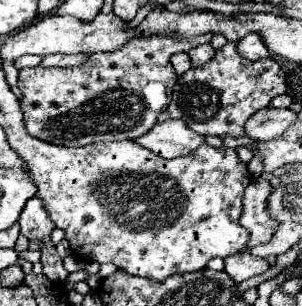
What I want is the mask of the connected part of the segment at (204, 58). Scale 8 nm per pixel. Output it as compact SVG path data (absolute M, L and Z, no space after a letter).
M201 44L197 48L191 48L187 54L189 54L193 66L201 66L201 64L209 62L215 56L215 48L211 44Z

